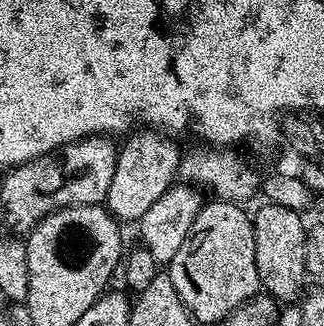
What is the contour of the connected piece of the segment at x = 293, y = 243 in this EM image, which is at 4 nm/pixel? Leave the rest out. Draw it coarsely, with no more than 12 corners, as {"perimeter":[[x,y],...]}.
{"perimeter":[[295,210],[253,211],[256,272],[275,302],[308,282],[307,223]]}

